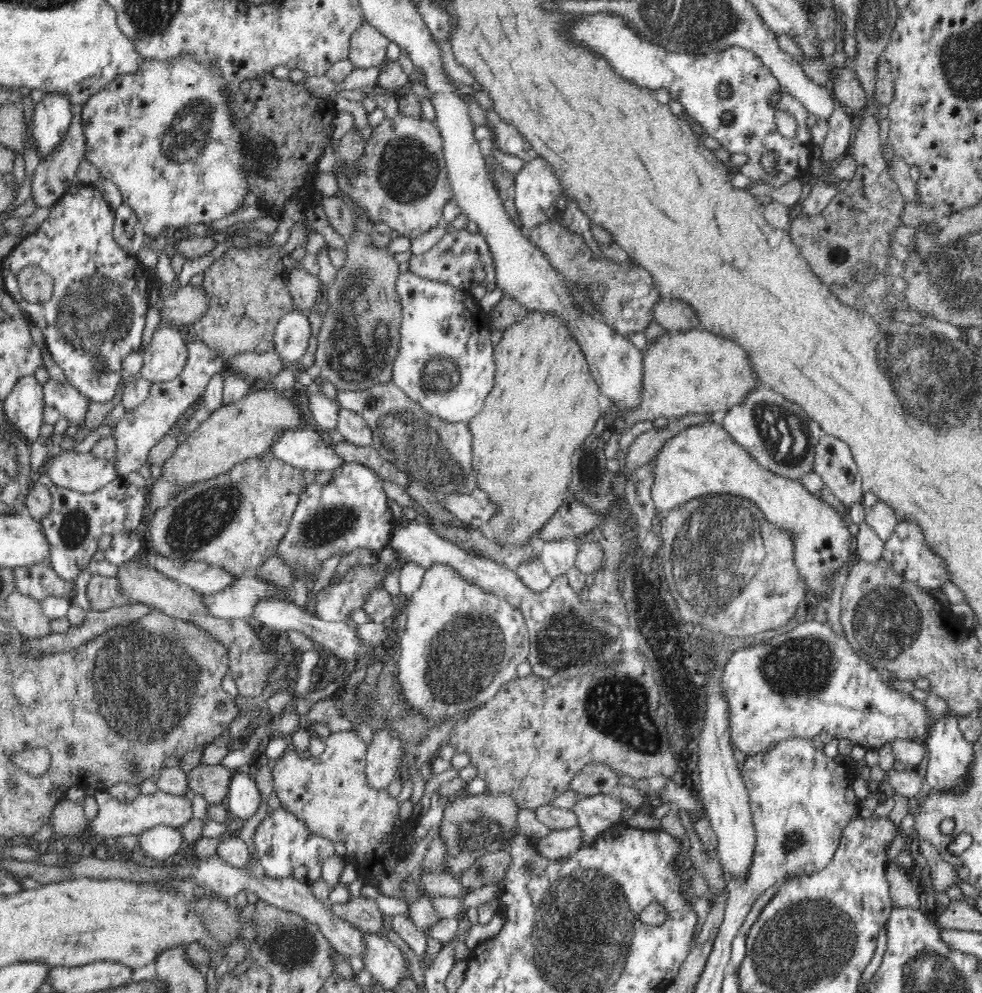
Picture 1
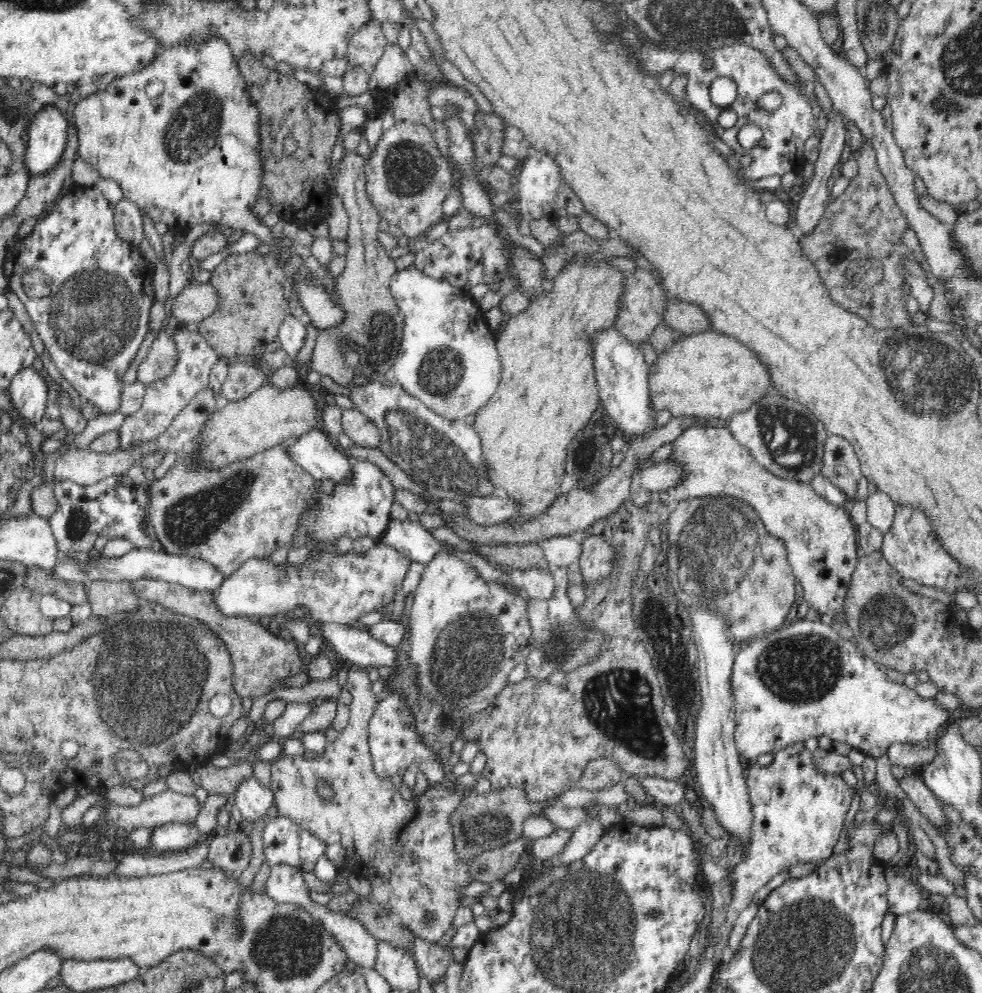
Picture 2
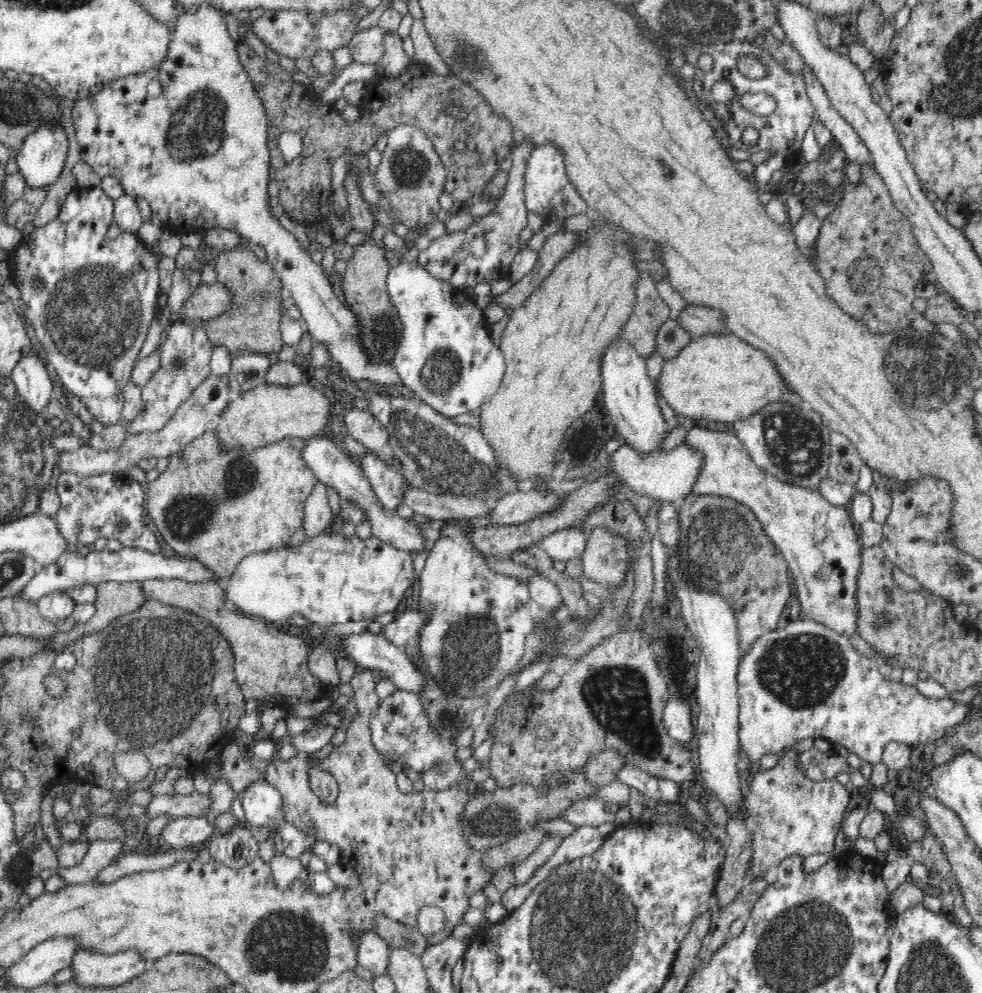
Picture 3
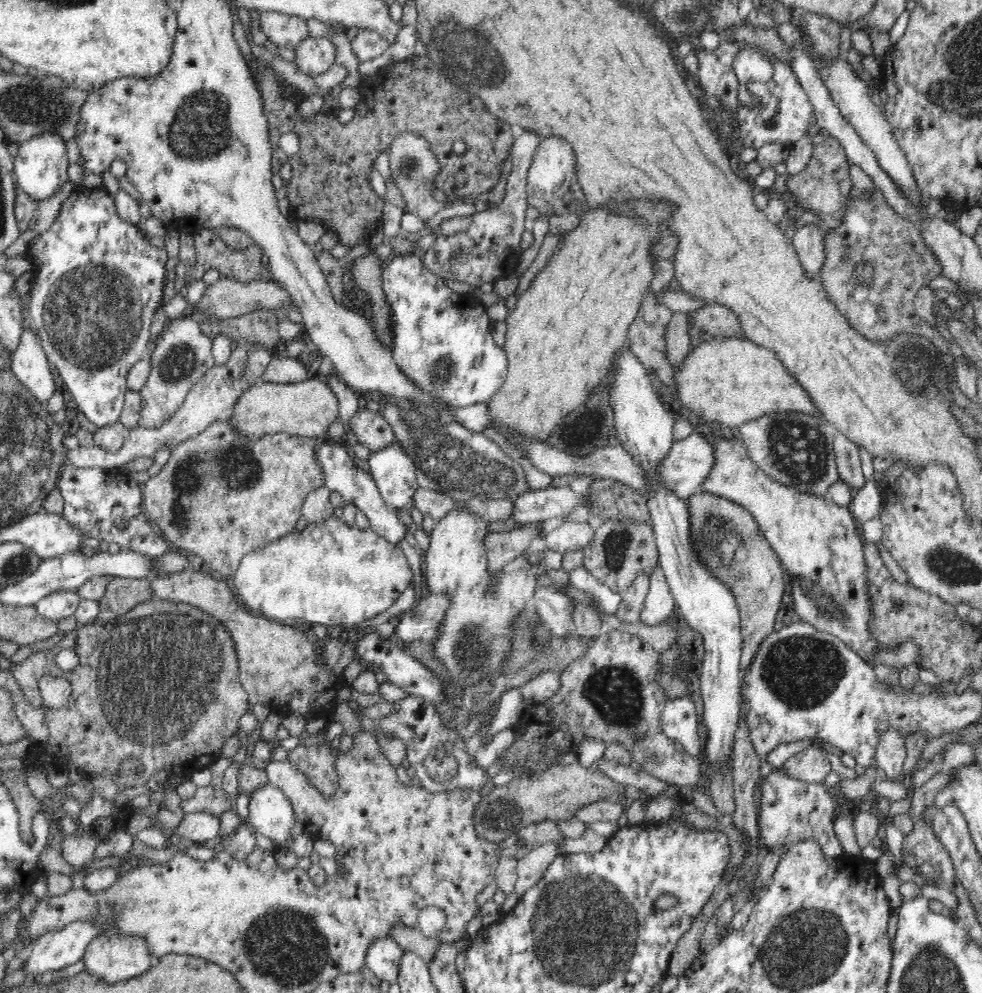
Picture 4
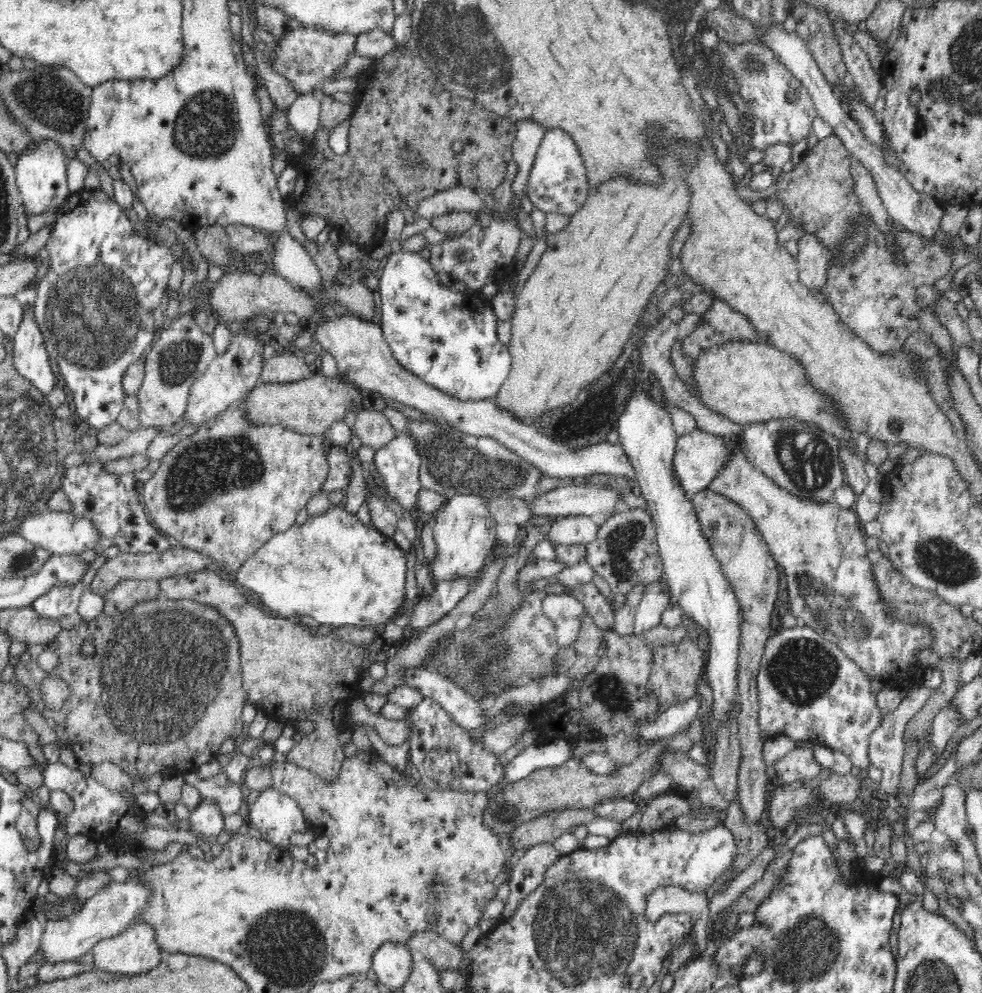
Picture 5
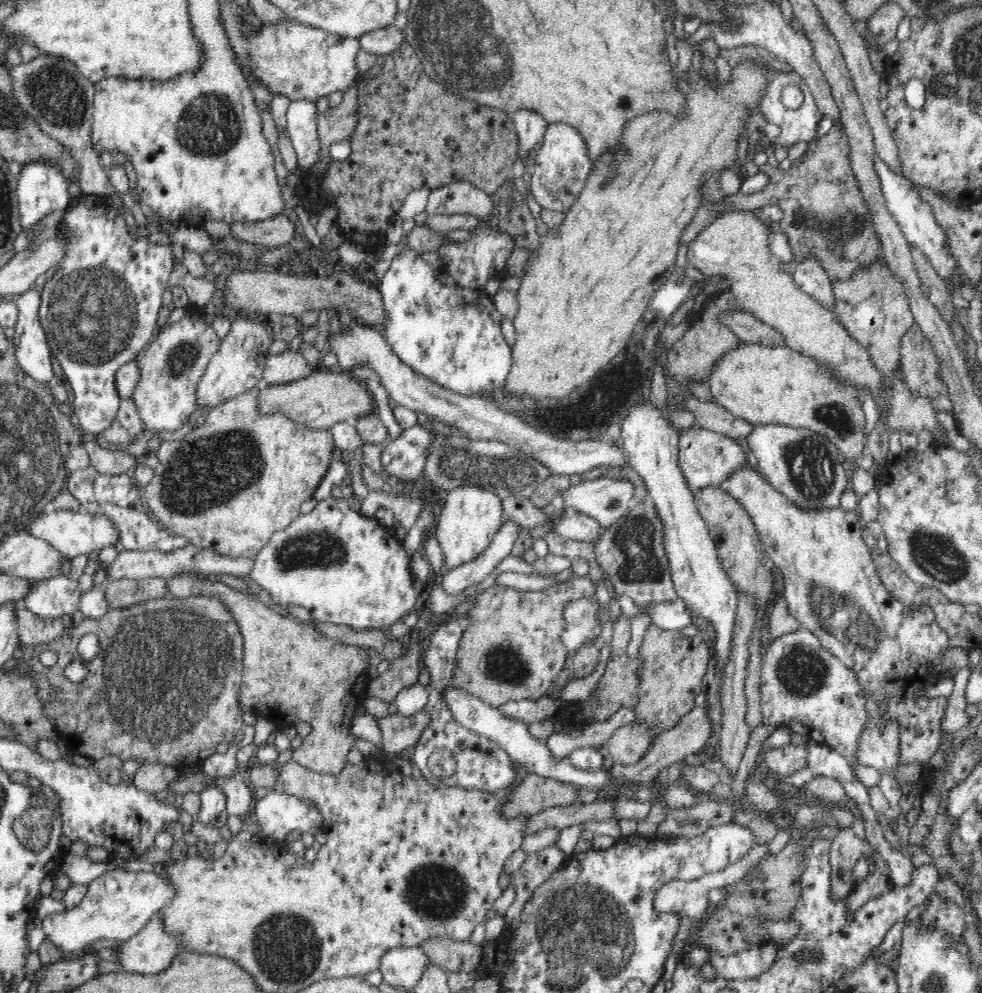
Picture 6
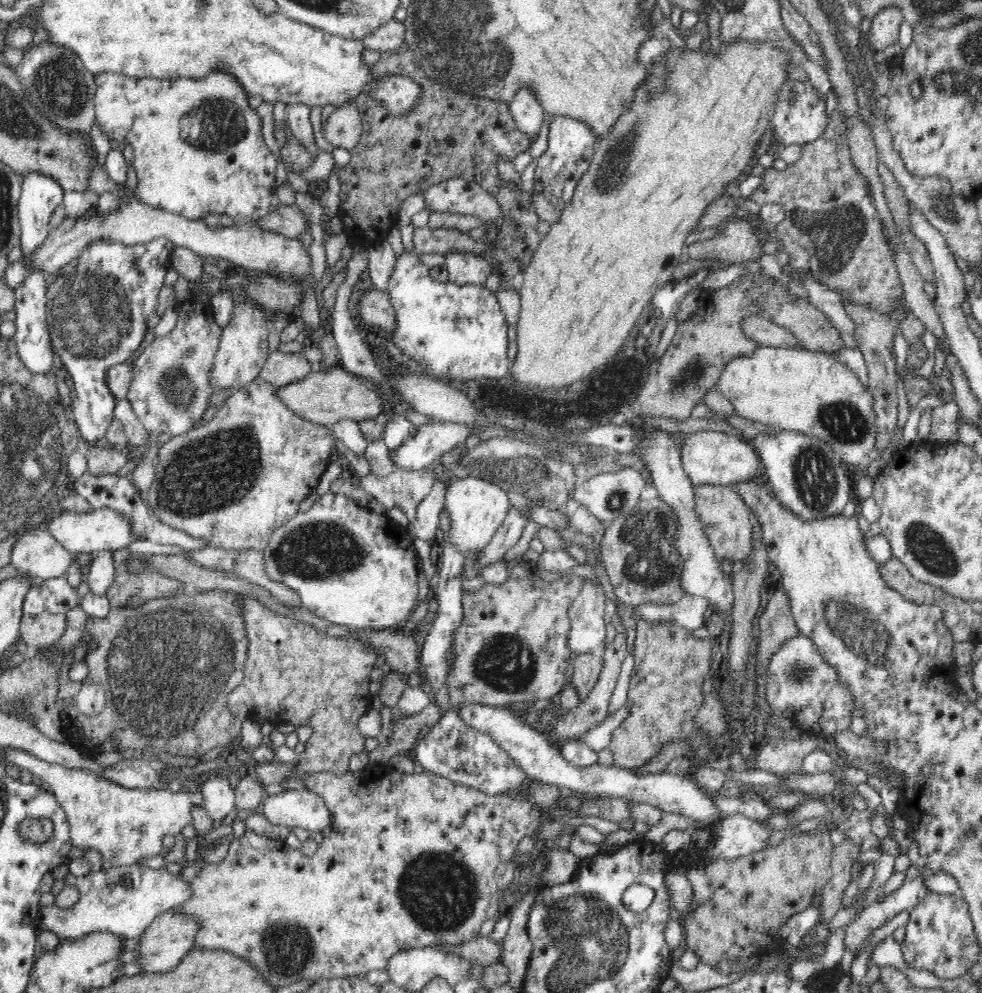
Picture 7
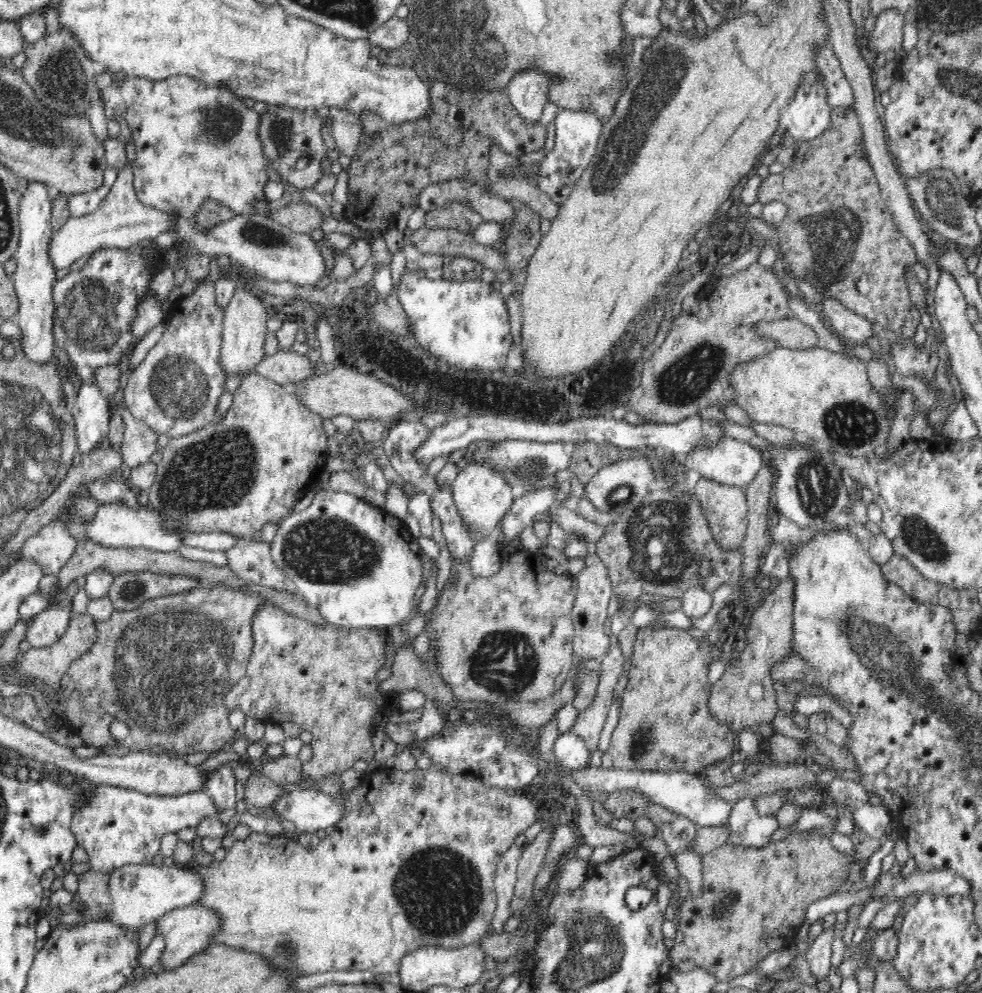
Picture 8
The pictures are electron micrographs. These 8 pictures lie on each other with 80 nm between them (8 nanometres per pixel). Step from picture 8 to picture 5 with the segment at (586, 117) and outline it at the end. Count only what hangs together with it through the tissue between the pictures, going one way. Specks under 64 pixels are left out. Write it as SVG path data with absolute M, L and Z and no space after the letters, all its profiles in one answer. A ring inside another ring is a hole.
M560 129L545 132L535 157L527 183L528 199L535 209L544 213L571 215L585 204L589 193L586 165L582 161L576 140Z

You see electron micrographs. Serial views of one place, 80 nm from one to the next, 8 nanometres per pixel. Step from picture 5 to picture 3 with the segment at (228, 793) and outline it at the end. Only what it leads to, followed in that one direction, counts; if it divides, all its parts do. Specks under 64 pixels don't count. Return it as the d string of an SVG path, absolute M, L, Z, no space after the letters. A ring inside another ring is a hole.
M194 791L189 795L174 793L168 795L154 795L151 802L146 807L145 814L148 818L156 818L162 814L168 814L173 818L184 818L188 816L205 816L211 807L211 792L203 795Z

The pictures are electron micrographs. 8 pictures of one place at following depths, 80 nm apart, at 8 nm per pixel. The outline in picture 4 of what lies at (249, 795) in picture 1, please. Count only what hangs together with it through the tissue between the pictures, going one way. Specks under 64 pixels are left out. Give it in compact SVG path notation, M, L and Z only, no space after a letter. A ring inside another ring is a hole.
M269 784L251 792L248 810L245 823L268 836L281 851L286 850L290 836L302 826L302 823L296 821L294 808L288 797Z

